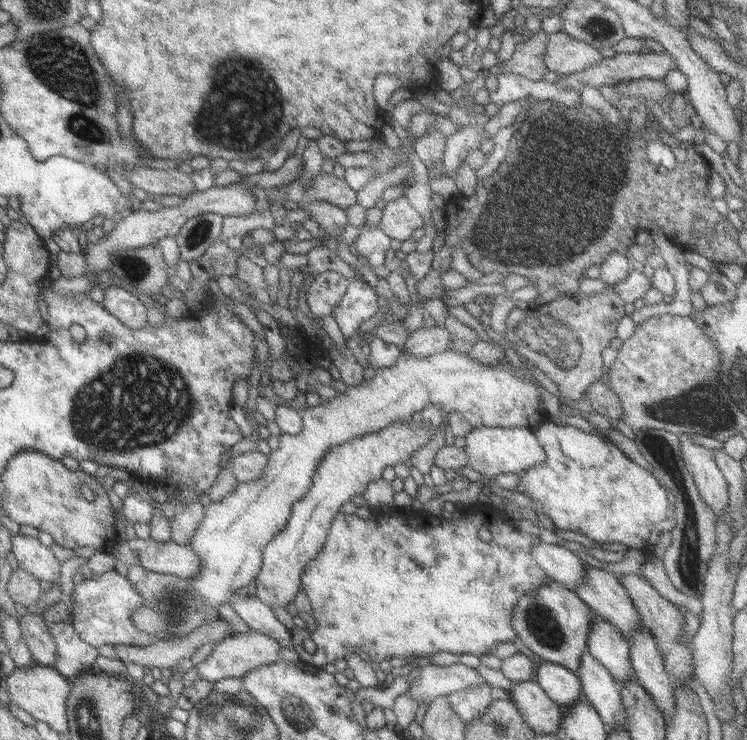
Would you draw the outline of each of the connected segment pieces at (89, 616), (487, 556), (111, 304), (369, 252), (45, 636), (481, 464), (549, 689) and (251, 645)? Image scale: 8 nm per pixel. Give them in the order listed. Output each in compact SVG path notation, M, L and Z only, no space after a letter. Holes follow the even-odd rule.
M123 571L107 572L98 580L83 580L75 587L73 603L69 604L71 611L71 624L82 640L94 648L111 645L147 647L155 640L135 625L133 612L141 608L143 595L132 584Z
M475 502L475 514L462 514L457 518L447 521L441 516L425 518L413 518L415 526L409 524L411 520L402 514L385 514L383 524L379 524L377 520L363 520L359 516L353 514L340 513L335 517L333 522L328 543L322 548L321 553L311 562L308 563L306 572L302 577L302 588L306 592L310 604L312 606L312 616L316 621L316 625L309 629L309 638L315 643L317 650L313 654L301 652L301 656L309 662L309 664L321 667L325 664L337 664L339 658L346 660L347 655L354 654L355 647L359 647L370 660L379 663L381 660L389 660L391 656L415 656L423 658L430 657L433 654L446 652L449 654L473 655L480 657L488 655L489 652L502 643L512 643L516 638L511 628L511 612L517 598L531 592L531 590L539 589L543 584L548 582L544 573L535 565L532 558L532 549L538 544L538 538L529 534L521 533L517 530L513 520L509 517L501 518L499 514L495 514L495 518L479 517L479 502ZM485 527L491 533L491 540L487 543L480 542L477 530Z
M112 285L104 290L103 295L102 305L127 326L133 328L133 330L141 330L148 325L148 307L133 293L121 286Z
M365 225L359 233L357 240L353 242L353 251L357 255L368 259L371 270L375 267L386 265L384 261L385 250L389 249L389 236L379 230L377 225Z
M28 613L20 617L20 625L24 640L29 646L33 659L39 666L55 667L58 660L58 649L49 625L43 615Z
M479 427L472 428L464 436L465 458L467 468L475 470L477 474L495 477L497 474L516 474L531 466L543 463L545 452L541 450L535 434L530 429L521 427Z
M541 660L535 670L535 683L561 708L573 706L582 696L576 673L551 662Z
M249 630L245 634L237 634L226 637L222 642L214 646L212 653L196 665L199 676L209 682L215 683L223 678L243 678L255 668L261 668L265 664L273 664L280 660L279 654L284 647L273 638Z

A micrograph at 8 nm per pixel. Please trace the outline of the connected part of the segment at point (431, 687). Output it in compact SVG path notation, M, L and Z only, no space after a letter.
M459 662L449 666L429 664L419 668L417 678L409 680L409 693L419 704L429 702L435 697L446 696L467 686L484 684L475 669Z

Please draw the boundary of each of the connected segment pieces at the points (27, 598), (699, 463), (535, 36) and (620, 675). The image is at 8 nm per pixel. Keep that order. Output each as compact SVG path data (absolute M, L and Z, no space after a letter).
M21 568L11 572L7 583L10 598L25 607L37 604L43 589L43 582Z
M681 433L678 438L681 460L697 486L699 499L717 520L728 507L728 492L725 479L715 466L712 451L691 442L691 436Z
M539 30L529 35L523 42L516 44L513 54L509 60L503 62L500 66L500 73L515 74L526 80L538 80L543 72L544 53L548 42L548 34Z
M593 616L586 641L586 654L595 658L615 682L623 683L629 680L632 668L629 662L629 642L601 618Z

